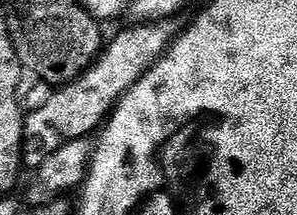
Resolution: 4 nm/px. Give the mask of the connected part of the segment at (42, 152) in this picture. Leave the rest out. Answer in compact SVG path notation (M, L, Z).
M167 17L164 21L131 23L128 29L121 30L112 41L110 38L106 42L105 48L98 59L77 80L56 88L52 92L55 94L48 101L41 102L32 113L30 110L26 114L23 123L24 166L31 171L37 170L41 167L41 163L45 163L45 159L49 159L49 155L53 155L59 148L65 147L65 143L73 143L82 137L90 138L111 116L111 111L114 109L115 104L126 95L129 87L133 87L133 83L137 83L137 79L141 79L166 55L167 48L173 44L175 38L181 32L181 24L179 25L179 23L181 23L179 17Z

